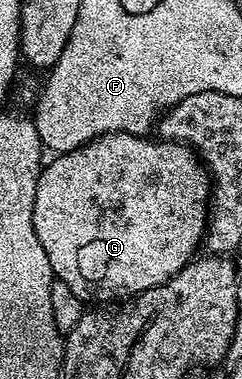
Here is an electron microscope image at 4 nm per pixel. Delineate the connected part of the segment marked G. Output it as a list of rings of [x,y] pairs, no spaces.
[[[126,131],[107,133],[100,135],[98,139],[92,139],[90,143],[84,143],[74,151],[54,154],[53,160],[49,164],[46,162],[40,168],[33,215],[35,234],[39,237],[39,245],[43,245],[43,253],[47,253],[47,261],[51,261],[56,282],[67,285],[67,289],[71,289],[71,293],[75,293],[75,297],[79,297],[86,305],[109,305],[114,301],[124,301],[134,295],[141,295],[147,289],[155,289],[155,285],[163,285],[171,277],[179,274],[198,254],[202,246],[207,226],[207,208],[211,203],[209,172],[193,148],[176,141],[158,141],[156,138],[153,138],[154,140],[149,138],[132,135]]]

